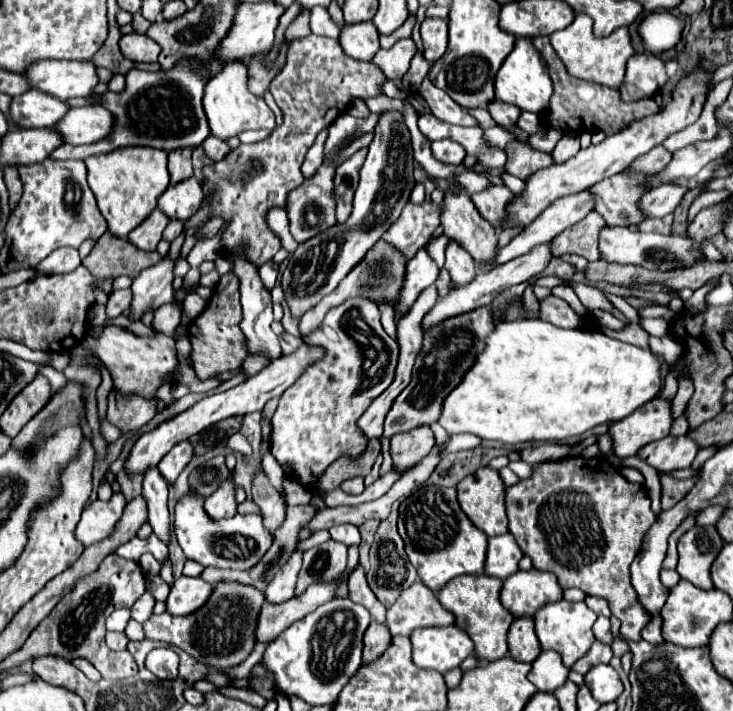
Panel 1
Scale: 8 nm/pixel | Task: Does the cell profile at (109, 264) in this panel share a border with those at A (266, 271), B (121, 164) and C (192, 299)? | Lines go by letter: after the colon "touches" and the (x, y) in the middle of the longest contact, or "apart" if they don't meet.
A: apart
B: touches (116, 234)
C: apart

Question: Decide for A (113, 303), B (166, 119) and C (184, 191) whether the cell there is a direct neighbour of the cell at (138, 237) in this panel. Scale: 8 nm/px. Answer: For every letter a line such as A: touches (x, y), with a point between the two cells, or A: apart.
A: apart
B: apart
C: touches (163, 212)

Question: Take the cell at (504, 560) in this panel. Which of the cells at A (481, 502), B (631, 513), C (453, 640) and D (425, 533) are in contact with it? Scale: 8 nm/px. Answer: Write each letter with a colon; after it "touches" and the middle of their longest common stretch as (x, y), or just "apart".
A: touches (498, 535)
B: touches (516, 542)
C: apart
D: touches (485, 554)

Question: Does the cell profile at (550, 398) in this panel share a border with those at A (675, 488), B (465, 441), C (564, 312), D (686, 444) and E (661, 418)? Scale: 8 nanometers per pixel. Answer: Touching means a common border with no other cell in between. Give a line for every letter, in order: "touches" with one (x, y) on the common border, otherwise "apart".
A: apart
B: touches (469, 433)
C: touches (563, 327)
D: apart
E: touches (633, 411)

